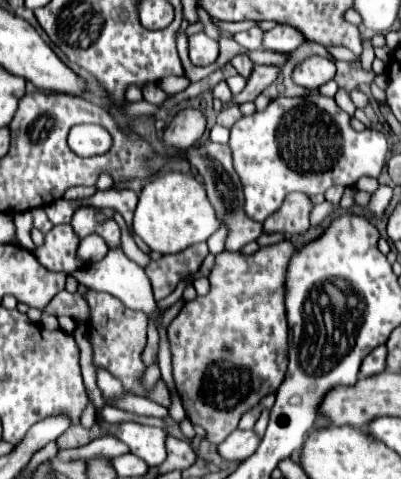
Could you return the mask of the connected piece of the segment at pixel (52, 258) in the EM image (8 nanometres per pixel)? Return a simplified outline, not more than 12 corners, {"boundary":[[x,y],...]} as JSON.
{"boundary":[[70,225],[46,233],[34,255],[48,271],[72,273],[80,241]]}

